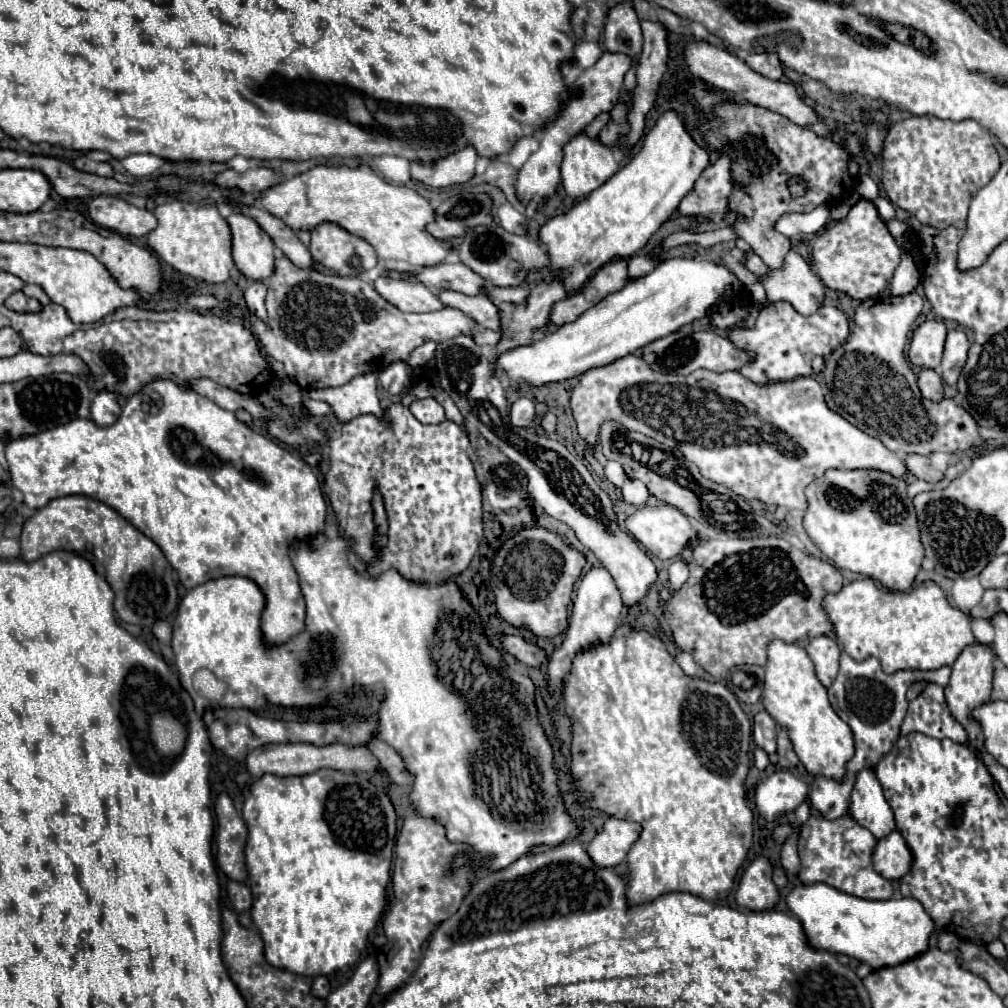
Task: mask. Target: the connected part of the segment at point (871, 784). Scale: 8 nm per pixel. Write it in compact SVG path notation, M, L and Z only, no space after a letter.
M864 769L858 773L854 791L852 791L852 805L850 815L866 829L872 831L876 839L886 837L888 833L896 831L894 813L884 799L882 787L872 769Z

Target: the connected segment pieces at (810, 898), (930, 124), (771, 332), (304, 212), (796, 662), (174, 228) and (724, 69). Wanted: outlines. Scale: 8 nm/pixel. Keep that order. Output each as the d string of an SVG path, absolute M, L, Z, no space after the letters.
M816 883L794 887L786 897L786 903L802 923L812 947L856 957L872 969L900 965L918 957L928 949L930 935L936 931L934 921L928 917L920 901L910 897L868 901L840 893L830 885Z
M910 117L900 121L890 127L882 157L882 185L892 203L936 229L950 225L964 229L972 195L978 185L988 185L1000 167L990 131L972 119L954 123L938 117Z
M778 301L766 305L760 311L754 327L732 327L728 331L728 339L732 345L736 345L736 349L744 349L750 355L748 365L738 371L756 385L770 385L776 381L790 381L796 377L812 375L812 359L816 355L828 357L838 345L846 341L848 331L848 319L836 307L822 305L814 315L804 317L796 313L790 303Z
M320 165L272 185L258 201L292 231L312 231L324 221L336 223L348 233L368 241L382 261L404 261L412 267L424 267L442 263L448 257L448 251L452 251L448 241L438 241L426 233L426 225L434 221L430 203L414 189L386 183L368 165L360 165L358 169Z
M784 641L770 643L762 701L772 719L778 725L786 725L796 755L812 777L822 775L834 781L844 779L846 763L852 759L852 753L856 753L852 729L848 729L848 723L836 717L826 687L820 685L814 665L802 647Z
M160 201L154 209L158 227L148 235L150 249L178 273L206 283L224 283L234 267L230 247L232 235L226 219L214 205L192 205L188 201Z
M692 41L686 45L686 63L690 67L690 71L710 83L710 85L716 85L720 89L726 89L746 101L750 101L752 105L758 105L758 107L764 107L772 113L780 113L784 117L788 117L792 123L796 125L802 125L802 127L810 127L814 129L814 133L818 133L820 137L830 137L830 129L828 125L824 123L824 119L810 107L804 103L802 95L798 93L796 85L790 83L790 81L772 81L768 77L760 77L760 73L756 73L754 69L748 69L748 65L744 65L744 61L732 53L728 53L726 49L720 49L720 47L714 47L706 41Z

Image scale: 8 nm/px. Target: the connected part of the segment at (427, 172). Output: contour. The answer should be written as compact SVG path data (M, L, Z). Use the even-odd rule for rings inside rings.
M466 147L458 153L452 153L432 165L424 163L410 163L410 175L412 179L440 189L440 187L450 187L458 183L466 183L474 175L474 165L476 165L476 151L472 147Z

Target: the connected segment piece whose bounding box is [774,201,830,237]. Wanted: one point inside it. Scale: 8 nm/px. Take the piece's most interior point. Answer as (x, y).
(790, 224)

